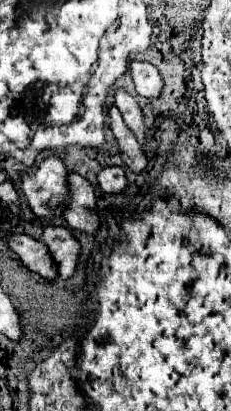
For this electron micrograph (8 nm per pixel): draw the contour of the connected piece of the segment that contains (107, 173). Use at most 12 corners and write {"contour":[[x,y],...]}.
{"contour":[[107,167],[99,173],[105,193],[117,195],[127,189],[121,167]]}

